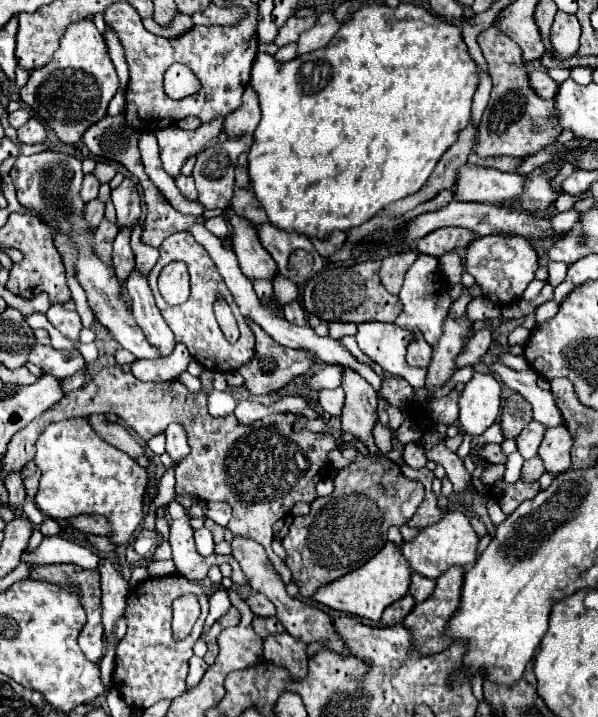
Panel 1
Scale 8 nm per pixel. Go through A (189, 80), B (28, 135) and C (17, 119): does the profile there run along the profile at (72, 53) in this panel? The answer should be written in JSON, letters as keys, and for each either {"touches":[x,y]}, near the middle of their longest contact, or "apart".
{"A":"apart","B":{"touches":[39,120]},"C":{"touches":[30,109]}}

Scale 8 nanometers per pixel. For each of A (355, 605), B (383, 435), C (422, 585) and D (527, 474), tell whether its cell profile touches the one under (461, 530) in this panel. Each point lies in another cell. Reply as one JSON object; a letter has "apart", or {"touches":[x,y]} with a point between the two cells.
{"A":{"touches":[406,560]},"B":"apart","C":{"touches":[424,576]},"D":"apart"}

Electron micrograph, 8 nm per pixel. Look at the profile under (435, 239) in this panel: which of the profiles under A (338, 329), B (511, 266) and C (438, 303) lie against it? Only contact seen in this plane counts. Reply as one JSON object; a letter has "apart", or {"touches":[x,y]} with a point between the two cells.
{"A":"apart","B":{"touches":[469,244]},"C":{"touches":[429,255]}}

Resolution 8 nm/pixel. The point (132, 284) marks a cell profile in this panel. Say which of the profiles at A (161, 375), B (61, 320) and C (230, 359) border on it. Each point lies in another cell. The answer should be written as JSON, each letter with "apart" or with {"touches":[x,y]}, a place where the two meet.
{"A":{"touches":[170,353]},"B":"apart","C":{"touches":[159,310]}}

